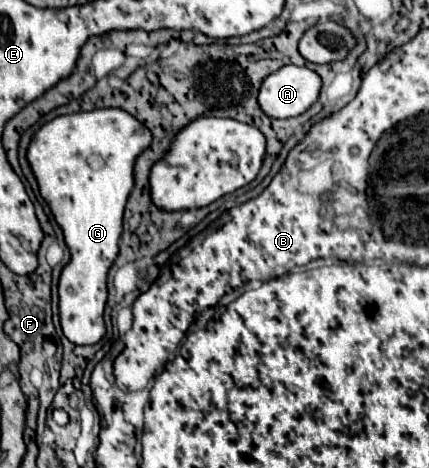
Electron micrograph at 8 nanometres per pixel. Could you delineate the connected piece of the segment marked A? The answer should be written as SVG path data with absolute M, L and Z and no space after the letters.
M283 66L269 74L259 90L259 108L271 118L293 118L317 102L321 78L301 66Z

